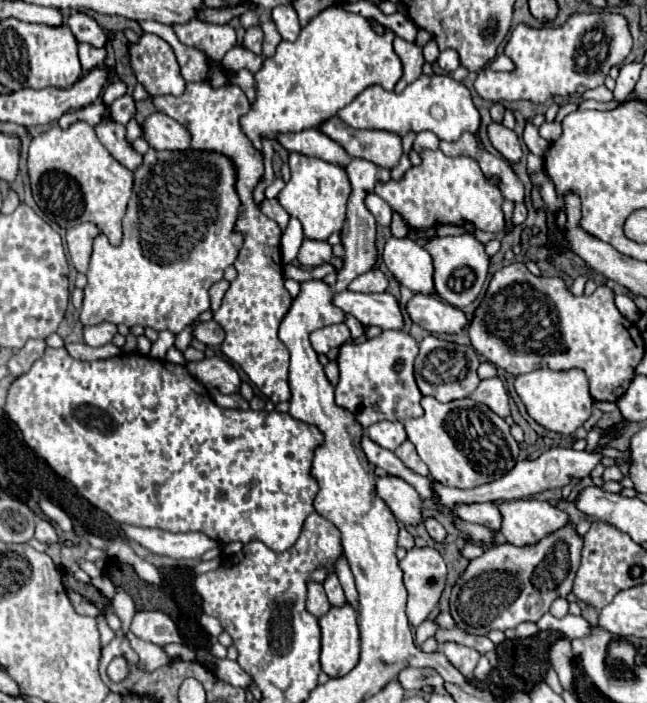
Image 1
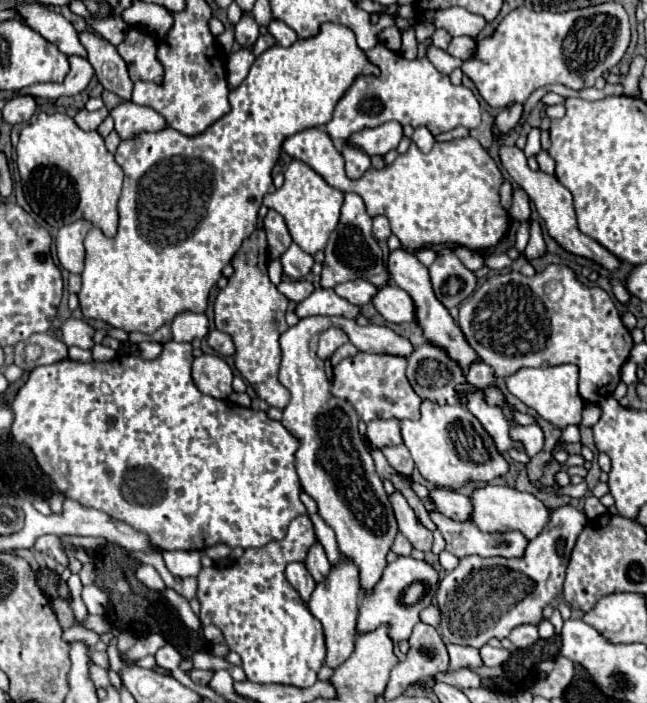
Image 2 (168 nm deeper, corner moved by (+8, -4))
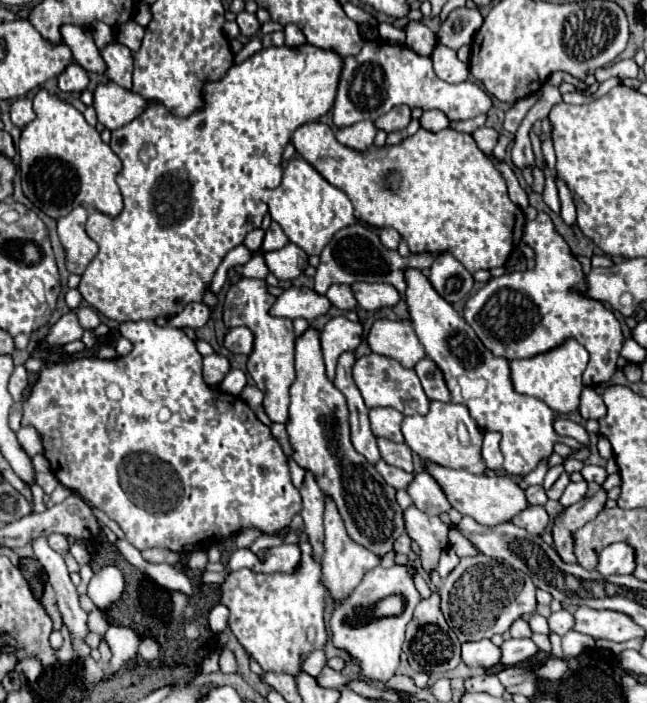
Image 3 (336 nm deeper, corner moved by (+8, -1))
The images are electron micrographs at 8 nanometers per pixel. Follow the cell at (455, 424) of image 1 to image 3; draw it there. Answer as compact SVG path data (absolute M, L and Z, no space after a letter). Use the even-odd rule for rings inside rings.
M430 401L430 411L428 415L412 415L404 417L402 433L406 439L406 445L418 453L422 459L430 459L442 467L450 469L466 469L468 473L484 473L486 465L480 455L482 447L482 431L478 429L476 421L470 417L468 409L464 405L454 405L454 403L440 403L440 401ZM464 427L466 435L460 433Z

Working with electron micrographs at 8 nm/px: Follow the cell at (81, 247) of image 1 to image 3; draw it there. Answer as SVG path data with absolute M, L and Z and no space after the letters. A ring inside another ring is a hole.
M76 207L66 217L58 219L58 235L66 251L66 269L76 275L82 275L98 253L96 241L92 241L84 231L86 219L88 211L84 207Z

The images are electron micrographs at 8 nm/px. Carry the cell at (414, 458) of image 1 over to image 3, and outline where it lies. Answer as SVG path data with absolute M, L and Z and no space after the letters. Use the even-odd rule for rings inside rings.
M384 437L378 439L378 449L380 449L380 455L382 459L388 463L388 465L394 465L398 469L404 469L408 473L412 473L414 465L412 465L412 451L406 443L394 443L394 441L388 441Z

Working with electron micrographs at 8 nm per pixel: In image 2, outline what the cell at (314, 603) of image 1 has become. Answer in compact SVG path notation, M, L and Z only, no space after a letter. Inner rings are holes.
M300 562L288 564L288 566L286 566L286 578L288 578L288 582L298 590L298 594L302 596L302 600L308 602L310 596L312 596L312 592L314 592L314 588L316 588L316 582L314 582L314 578L310 576L310 572L306 570L306 566L300 564Z

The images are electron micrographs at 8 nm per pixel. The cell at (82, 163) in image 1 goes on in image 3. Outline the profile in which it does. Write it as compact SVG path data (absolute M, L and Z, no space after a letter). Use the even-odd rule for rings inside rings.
M40 89L34 97L34 111L36 119L22 129L22 137L18 143L20 153L20 175L22 175L22 189L24 195L48 217L58 219L68 215L74 207L82 205L88 211L102 211L106 215L116 217L122 211L122 195L116 185L116 175L122 169L122 161L112 149L102 143L100 133L90 127L84 119L84 115L70 103L62 101L60 97L48 93L46 89Z

